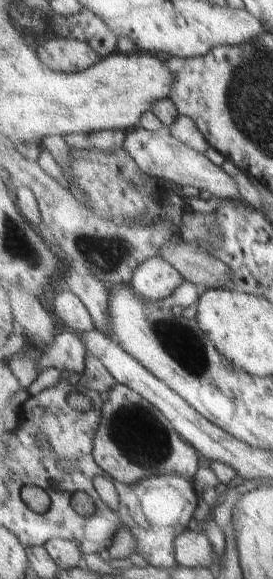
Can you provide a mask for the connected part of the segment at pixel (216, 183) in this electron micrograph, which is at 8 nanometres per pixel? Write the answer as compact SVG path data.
M142 125L131 129L127 133L124 147L127 152L139 163L139 166L156 179L166 178L178 186L189 185L199 190L209 191L223 201L245 202L240 195L240 187L236 181L220 167L217 167L206 155L192 149L181 139L177 138L166 126L159 130L147 130Z

